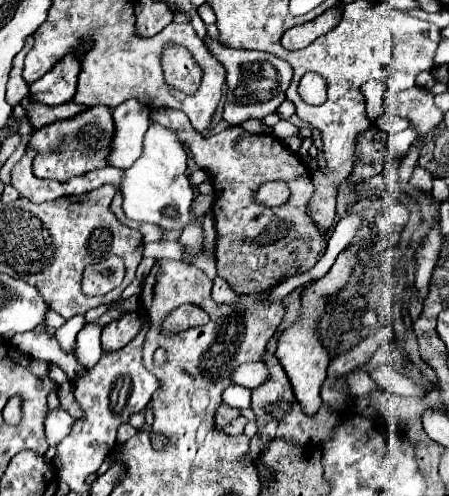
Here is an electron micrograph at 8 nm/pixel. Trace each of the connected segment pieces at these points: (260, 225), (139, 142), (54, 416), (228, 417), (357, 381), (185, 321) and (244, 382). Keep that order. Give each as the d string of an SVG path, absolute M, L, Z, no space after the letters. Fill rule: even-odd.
M159 108L151 118L173 130L183 144L193 152L197 166L213 178L213 218L217 228L217 274L223 276L235 294L259 294L277 286L285 272L289 276L309 270L325 250L327 234L319 234L307 216L307 204L313 194L309 168L293 154L283 140L273 134L249 134L241 126L229 126L215 136L201 136L191 128L189 118L181 110ZM269 180L285 180L291 188L291 198L283 206L267 208L255 200L255 192Z
M127 100L113 110L113 148L109 150L109 166L129 168L143 150L143 136L149 126L149 108L137 100Z
M49 410L47 420L45 420L45 432L47 432L47 442L49 446L57 446L73 428L73 418L63 410Z
M221 404L221 406L217 408L217 412L215 412L215 426L223 428L223 426L227 426L231 420L235 420L237 416L239 416L239 410L237 410L237 408L231 408L231 406L227 406L227 404Z
M361 370L349 372L345 380L349 384L351 396L367 396L377 388L377 384L371 380L371 376L367 372L361 372Z
M181 304L163 320L163 328L165 328L165 332L183 332L187 328L201 326L207 322L209 322L209 316L199 306Z
M247 362L233 370L233 384L249 388L249 390L257 388L265 380L267 380L267 368L261 362Z

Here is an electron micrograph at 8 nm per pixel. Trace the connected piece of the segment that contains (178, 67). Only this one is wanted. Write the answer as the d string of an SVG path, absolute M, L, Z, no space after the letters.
M167 44L163 52L163 72L165 82L185 94L193 94L199 88L201 70L197 62L191 58L191 52L179 44Z

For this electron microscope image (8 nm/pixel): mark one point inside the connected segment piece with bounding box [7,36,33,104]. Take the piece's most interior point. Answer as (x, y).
(17, 88)

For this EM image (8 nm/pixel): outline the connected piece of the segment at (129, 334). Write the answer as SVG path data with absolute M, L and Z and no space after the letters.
M129 312L123 318L105 326L101 332L103 352L115 352L115 350L123 348L125 344L129 344L133 340L133 336L137 336L139 328L141 328L141 320L137 318L135 312Z

